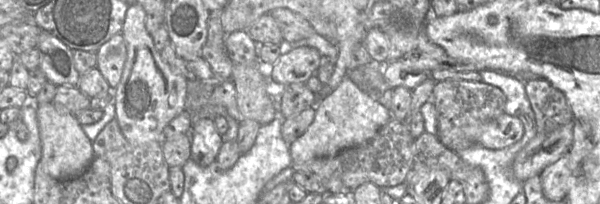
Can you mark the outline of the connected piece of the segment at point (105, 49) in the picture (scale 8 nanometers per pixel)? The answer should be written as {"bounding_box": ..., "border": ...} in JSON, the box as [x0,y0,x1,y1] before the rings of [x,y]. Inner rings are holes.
{"bounding_box":[96,33,127,88],"border":[[[119,33],[105,42],[97,51],[96,68],[102,73],[111,88],[115,88],[121,80],[127,59],[127,46]]]}

